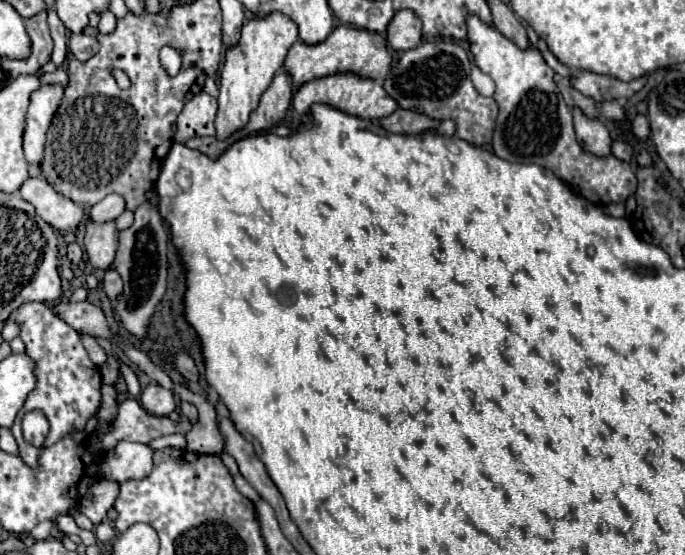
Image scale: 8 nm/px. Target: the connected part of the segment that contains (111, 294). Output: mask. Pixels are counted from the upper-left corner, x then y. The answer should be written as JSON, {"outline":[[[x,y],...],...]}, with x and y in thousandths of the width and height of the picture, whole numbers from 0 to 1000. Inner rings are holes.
{"outline":[[[166,485],[155,488],[155,495],[149,503],[149,524],[161,542],[166,542],[166,539],[172,539],[178,532],[178,503]]]}

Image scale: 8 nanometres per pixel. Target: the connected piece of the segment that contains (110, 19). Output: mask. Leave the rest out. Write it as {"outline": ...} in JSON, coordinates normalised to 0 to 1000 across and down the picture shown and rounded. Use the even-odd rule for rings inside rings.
{"outline":[[[161,16],[149,20],[149,34],[146,34],[146,41],[143,41],[143,52],[152,56],[152,59],[164,59],[166,49],[169,49],[169,31],[166,31],[166,23],[164,23]]]}

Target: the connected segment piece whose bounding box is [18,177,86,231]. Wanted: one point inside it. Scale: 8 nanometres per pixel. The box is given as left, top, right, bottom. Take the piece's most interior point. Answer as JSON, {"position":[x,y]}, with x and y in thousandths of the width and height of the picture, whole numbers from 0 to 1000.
{"position":[92,386]}

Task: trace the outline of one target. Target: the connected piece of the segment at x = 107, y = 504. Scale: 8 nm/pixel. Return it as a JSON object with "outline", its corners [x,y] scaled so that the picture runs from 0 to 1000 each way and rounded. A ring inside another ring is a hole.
{"outline":[[[140,867],[128,877],[128,885],[120,892],[117,899],[117,921],[137,942],[143,946],[158,917],[166,910],[169,903],[169,892],[172,892],[172,870],[164,870],[164,867]]]}

